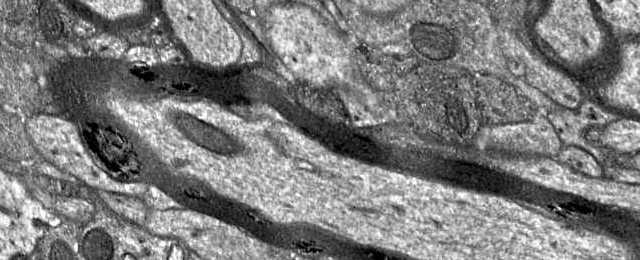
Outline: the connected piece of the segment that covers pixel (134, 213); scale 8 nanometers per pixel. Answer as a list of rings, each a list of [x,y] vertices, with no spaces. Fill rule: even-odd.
[[[98,189],[101,202],[118,217],[143,226],[148,207],[142,199]]]

